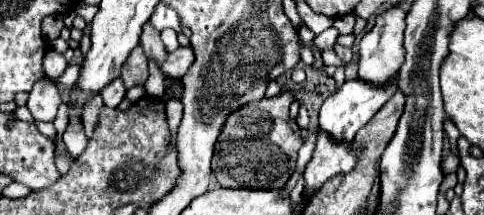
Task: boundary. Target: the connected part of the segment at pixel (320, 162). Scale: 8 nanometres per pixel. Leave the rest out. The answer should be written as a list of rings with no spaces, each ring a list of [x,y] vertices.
[[[324,132],[318,134],[314,156],[304,172],[304,196],[316,194],[330,178],[344,176],[354,168],[356,156],[352,156],[352,142],[336,144]]]

